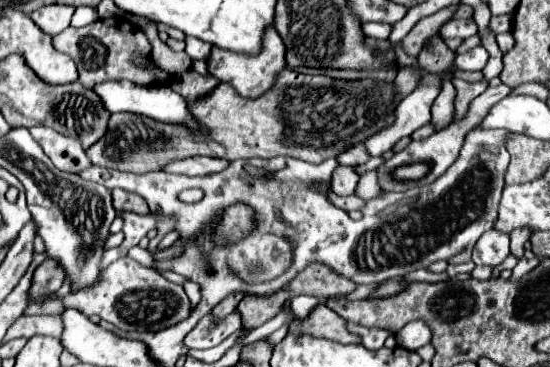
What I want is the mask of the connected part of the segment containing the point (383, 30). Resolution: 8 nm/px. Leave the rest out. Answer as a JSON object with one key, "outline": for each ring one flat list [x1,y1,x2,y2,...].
{"outline":[[365,24,363,32,369,38,377,38,377,40,387,40,391,34,391,26,389,24]]}

